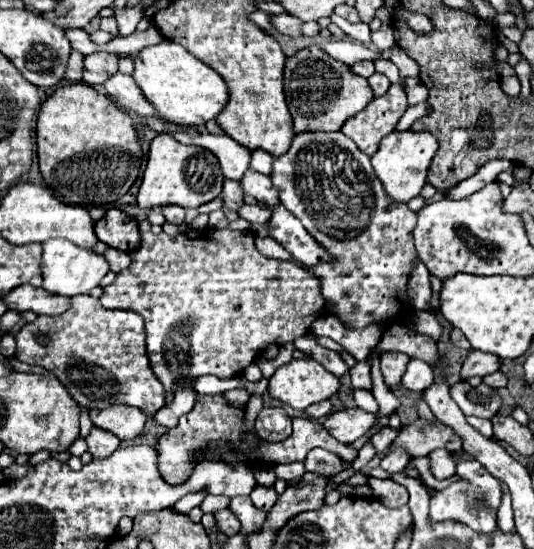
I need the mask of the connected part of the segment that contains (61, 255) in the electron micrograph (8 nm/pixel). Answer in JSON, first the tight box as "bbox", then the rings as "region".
{"bbox":[42,239,108,295],"region":[[[50,239],[46,243],[42,243],[42,287],[50,293],[58,293],[58,295],[80,295],[80,293],[90,293],[90,289],[94,289],[100,279],[108,273],[108,263],[102,255],[94,253],[92,249],[82,249],[66,239]]]}

